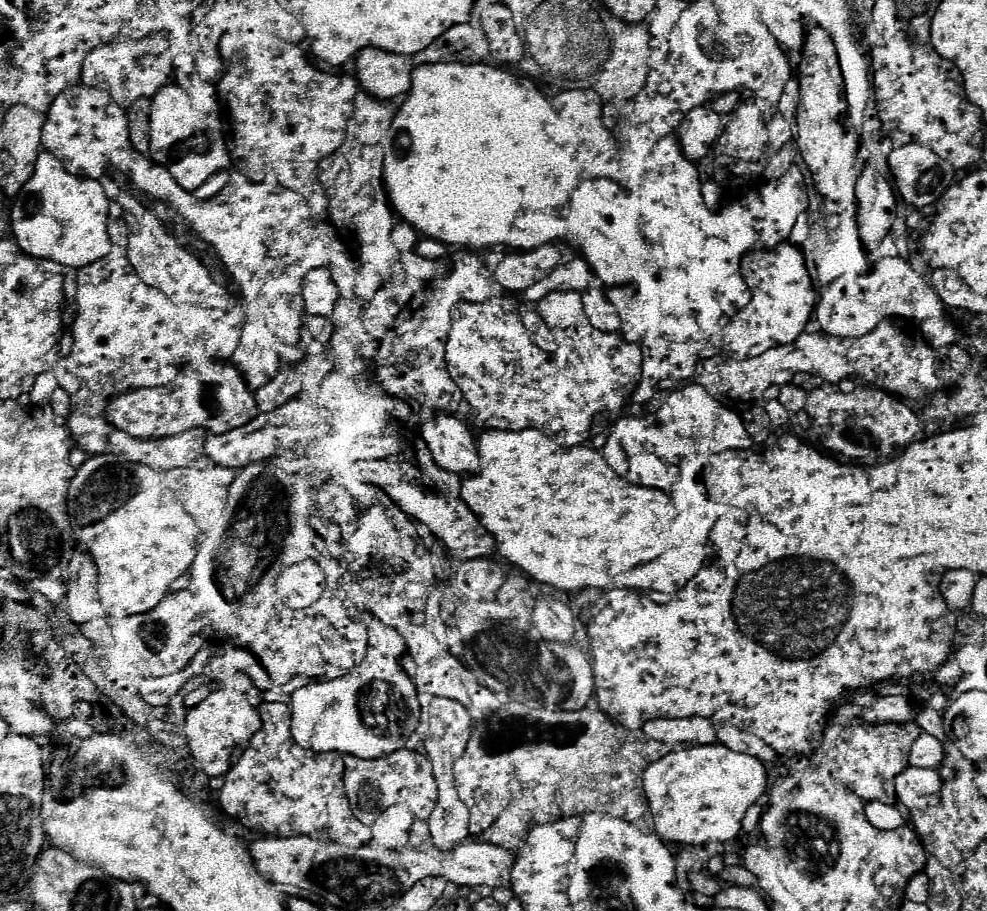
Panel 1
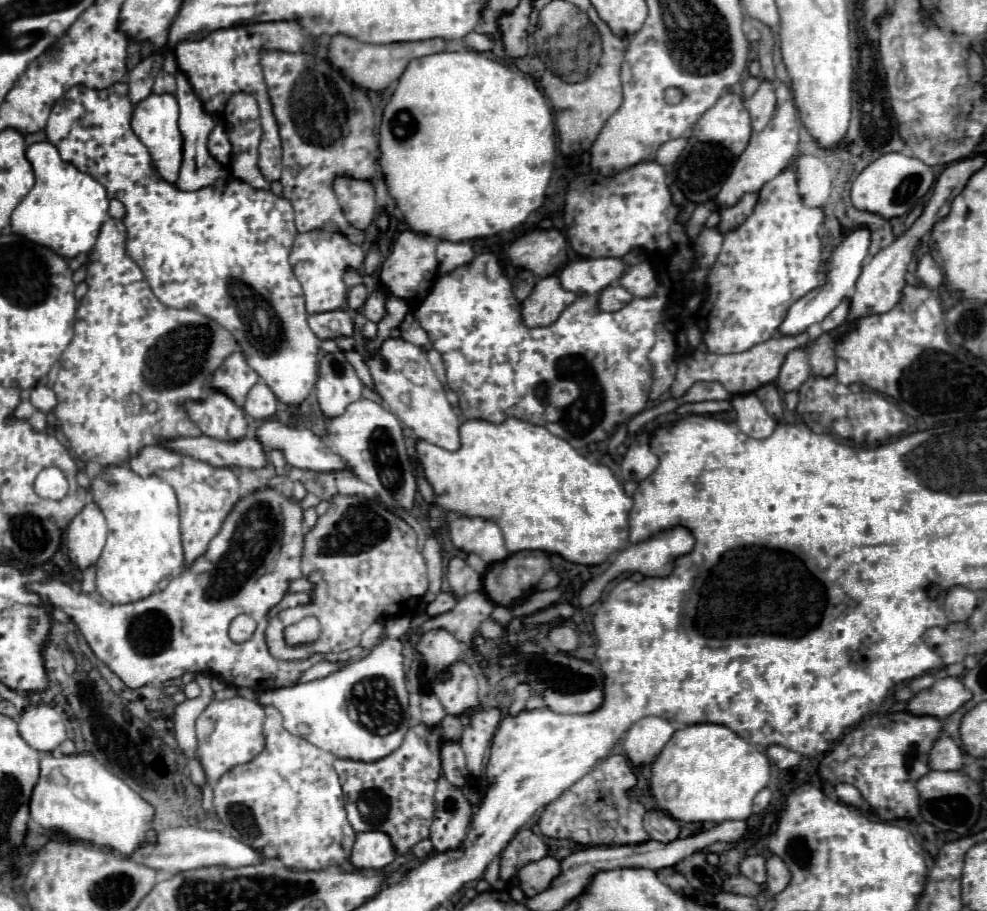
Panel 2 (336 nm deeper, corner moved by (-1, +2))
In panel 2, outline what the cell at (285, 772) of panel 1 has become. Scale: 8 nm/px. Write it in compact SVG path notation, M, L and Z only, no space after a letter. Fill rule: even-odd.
M264 706L264 712L266 720L262 734L266 738L266 746L262 754L258 754L256 758L252 758L242 766L234 766L228 774L220 778L220 782L214 788L214 808L218 818L228 828L232 828L226 830L228 834L232 834L244 844L262 850L264 858L276 858L294 870L324 870L332 862L334 864L346 862L352 854L356 832L346 818L340 780L334 770L336 758L330 752L306 742L304 738L286 732L282 726L282 714L274 706ZM236 808L246 810L248 818L238 816ZM238 818L242 818L240 826L236 824Z

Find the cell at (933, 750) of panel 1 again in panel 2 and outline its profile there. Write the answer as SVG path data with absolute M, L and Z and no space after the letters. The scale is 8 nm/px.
M942 736L934 742L930 750L930 768L932 770L960 770L964 764L964 756L960 762L960 748L950 736Z

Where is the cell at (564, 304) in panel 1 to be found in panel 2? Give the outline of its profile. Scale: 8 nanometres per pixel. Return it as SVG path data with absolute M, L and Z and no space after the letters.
M546 276L536 282L532 294L522 302L522 318L530 328L550 326L574 300L576 294L564 290L558 276Z

